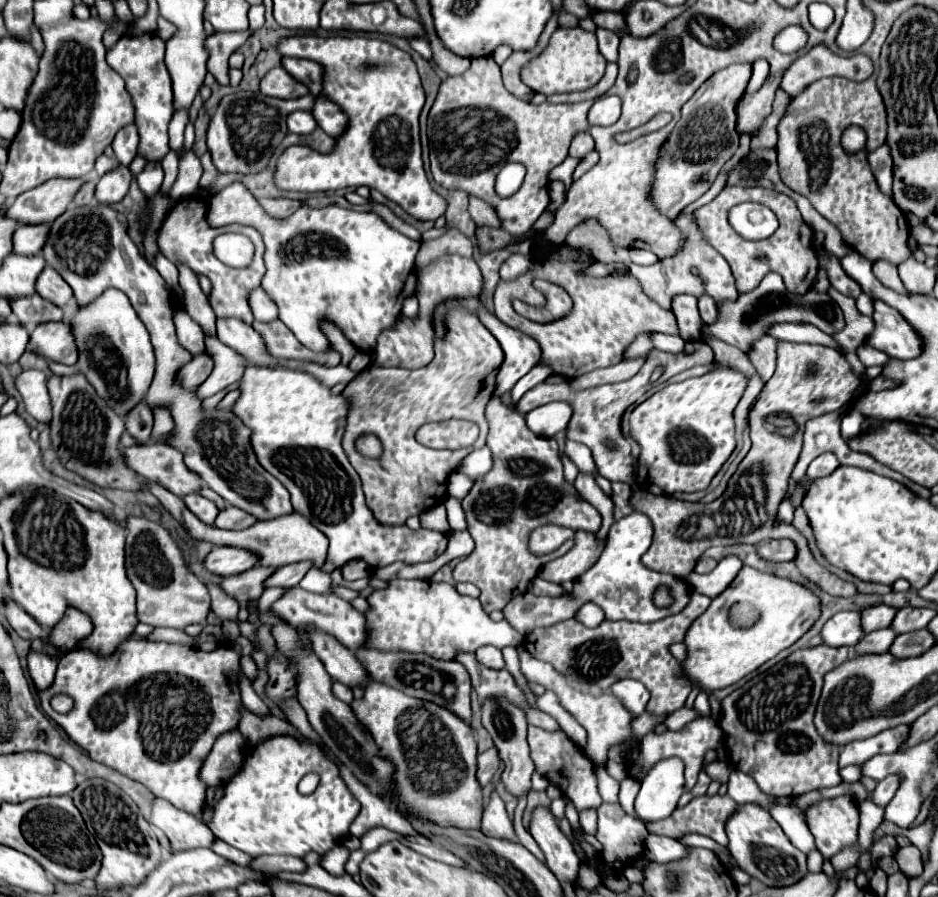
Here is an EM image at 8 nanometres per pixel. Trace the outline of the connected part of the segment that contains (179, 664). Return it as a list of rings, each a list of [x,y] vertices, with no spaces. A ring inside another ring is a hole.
[[[128,639],[128,641],[122,641],[118,645],[118,649],[114,651],[114,655],[110,657],[104,657],[104,655],[98,655],[90,649],[74,649],[74,651],[68,651],[64,653],[64,657],[60,659],[58,663],[58,671],[56,671],[56,679],[54,683],[50,685],[50,689],[44,689],[40,691],[40,705],[44,709],[44,713],[54,719],[66,733],[68,737],[78,743],[94,761],[102,763],[102,765],[108,765],[116,771],[120,771],[122,775],[134,779],[134,781],[140,781],[144,783],[156,797],[160,799],[166,799],[170,801],[176,809],[182,809],[186,813],[194,813],[198,815],[200,809],[204,807],[204,801],[206,801],[206,783],[202,783],[200,779],[200,769],[202,769],[202,763],[204,759],[208,757],[214,741],[222,735],[222,733],[228,733],[232,729],[238,727],[238,721],[240,721],[240,687],[238,687],[238,675],[240,675],[240,655],[230,649],[230,647],[216,647],[214,651],[206,653],[206,651],[200,651],[200,649],[192,649],[190,645],[182,645],[182,643],[150,643],[150,641],[136,641],[136,639]],[[56,693],[68,693],[76,703],[74,703],[74,709],[66,715],[60,715],[56,713],[52,707],[50,707],[50,699],[56,695]]]

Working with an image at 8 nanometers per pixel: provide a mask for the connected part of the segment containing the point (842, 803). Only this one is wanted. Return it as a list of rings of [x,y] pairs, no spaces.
[[[848,795],[823,799],[810,807],[804,817],[824,859],[834,857],[842,847],[858,839],[858,805]]]

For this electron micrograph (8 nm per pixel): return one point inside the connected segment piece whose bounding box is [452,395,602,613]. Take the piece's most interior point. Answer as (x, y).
(527, 472)

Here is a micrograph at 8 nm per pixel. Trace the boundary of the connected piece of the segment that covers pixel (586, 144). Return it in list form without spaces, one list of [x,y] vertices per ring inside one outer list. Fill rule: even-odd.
[[[582,131],[582,133],[578,133],[578,135],[572,139],[570,157],[584,157],[584,155],[588,155],[592,149],[594,149],[594,139],[590,137],[590,133]]]

